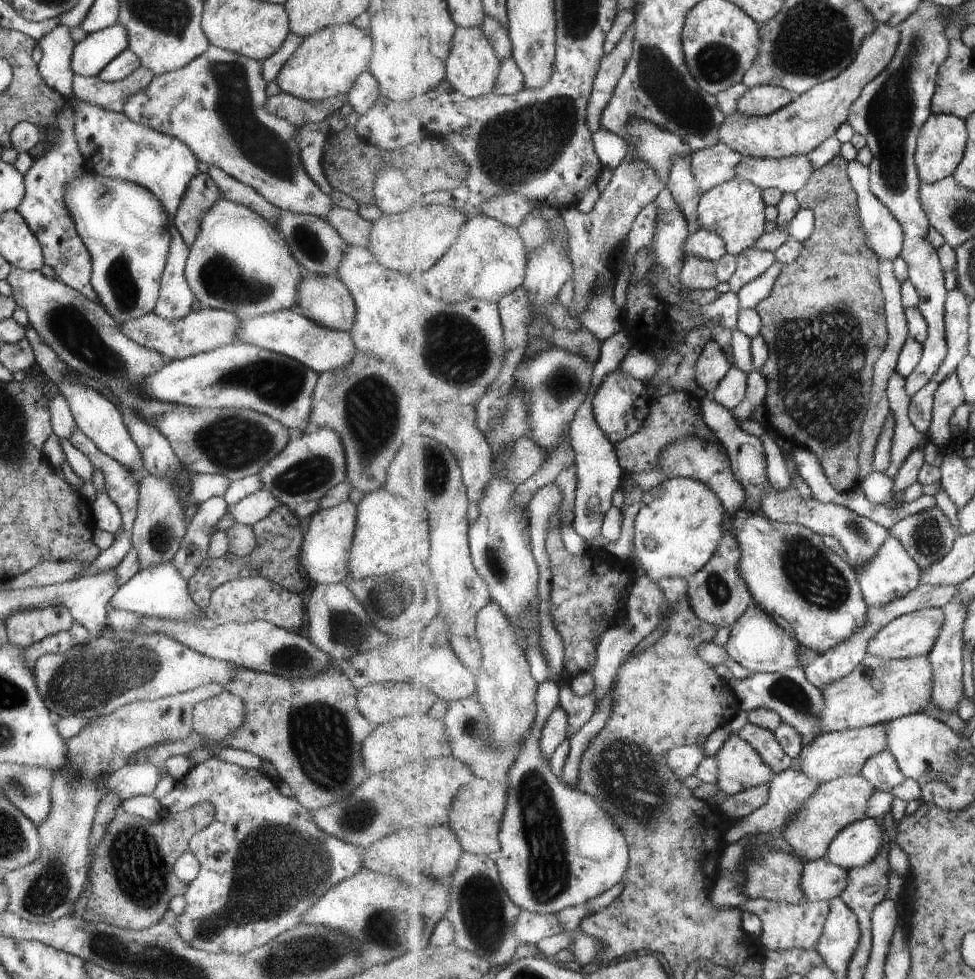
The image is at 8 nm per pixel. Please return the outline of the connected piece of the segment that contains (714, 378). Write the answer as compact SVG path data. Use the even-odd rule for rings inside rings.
M710 340L701 353L701 358L696 366L699 386L713 395L731 367L732 364L724 350L715 341Z

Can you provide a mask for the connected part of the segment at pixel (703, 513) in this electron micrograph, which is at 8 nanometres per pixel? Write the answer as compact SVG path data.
M689 477L665 479L659 486L644 494L641 510L636 518L634 553L640 560L639 573L647 574L655 582L667 577L688 579L695 576L718 552L719 543L725 533L727 517L722 499L707 486L707 483Z

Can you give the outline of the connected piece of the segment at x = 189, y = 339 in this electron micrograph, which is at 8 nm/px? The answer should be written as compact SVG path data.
M201 306L200 310L189 311L189 314L177 320L167 320L153 312L147 313L143 317L122 322L119 330L138 345L155 349L163 358L172 361L230 345L234 342L240 320L234 312Z

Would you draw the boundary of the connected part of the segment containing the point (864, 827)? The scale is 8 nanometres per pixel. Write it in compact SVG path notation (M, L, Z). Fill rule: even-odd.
M867 817L844 828L831 843L826 857L845 870L866 867L884 848L884 830L877 819Z

